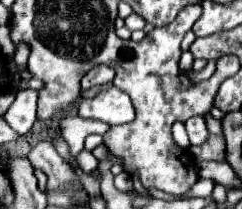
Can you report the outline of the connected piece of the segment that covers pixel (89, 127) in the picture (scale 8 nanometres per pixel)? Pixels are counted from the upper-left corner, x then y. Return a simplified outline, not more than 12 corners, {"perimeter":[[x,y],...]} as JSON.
{"perimeter":[[62,116],[62,138],[72,168],[84,150],[88,134],[106,132],[104,122]]}

